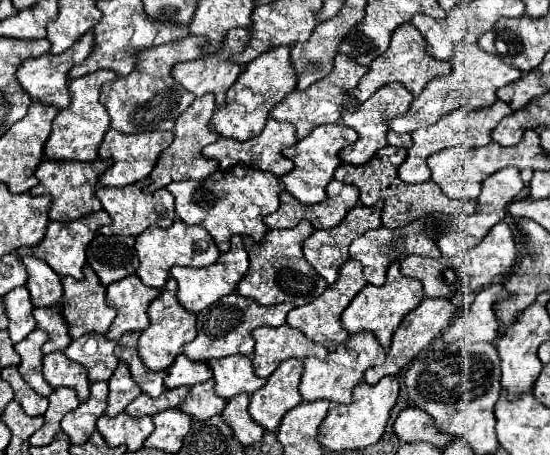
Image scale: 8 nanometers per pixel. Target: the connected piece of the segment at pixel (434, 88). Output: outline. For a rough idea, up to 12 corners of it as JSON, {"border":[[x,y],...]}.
{"border":[[457,44],[427,82],[389,128],[409,134],[455,108],[491,106],[521,70]]}

